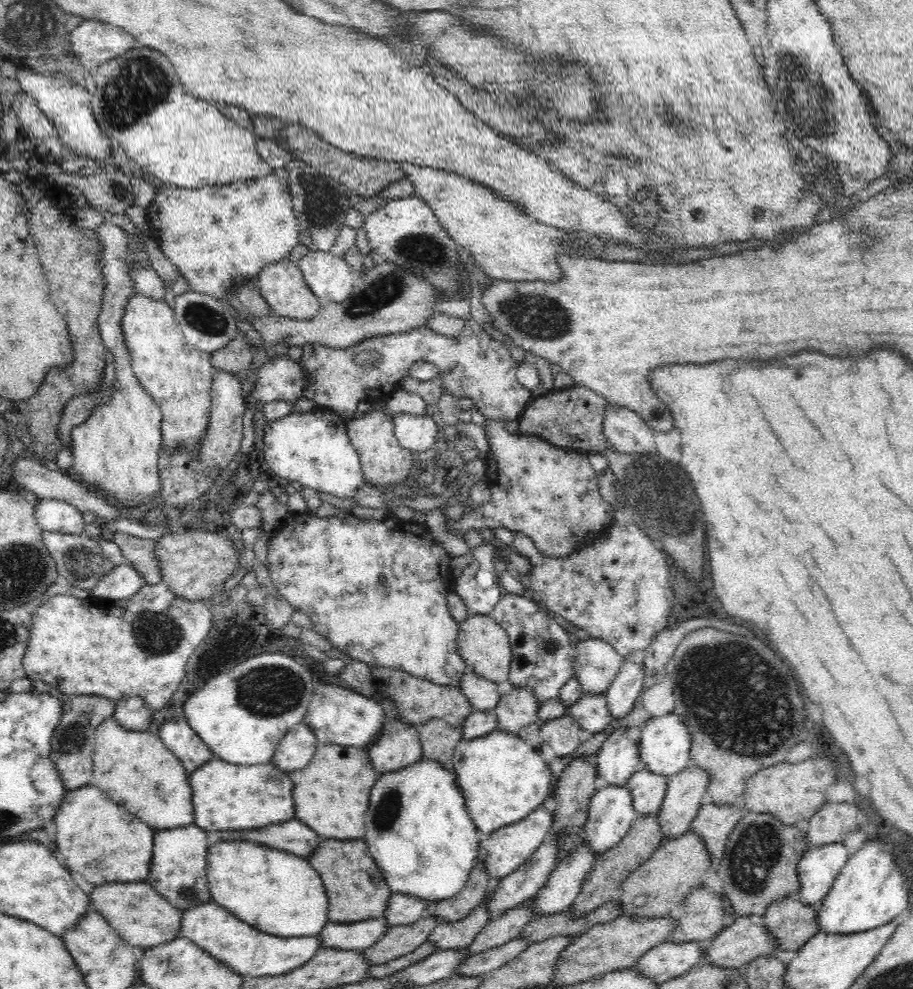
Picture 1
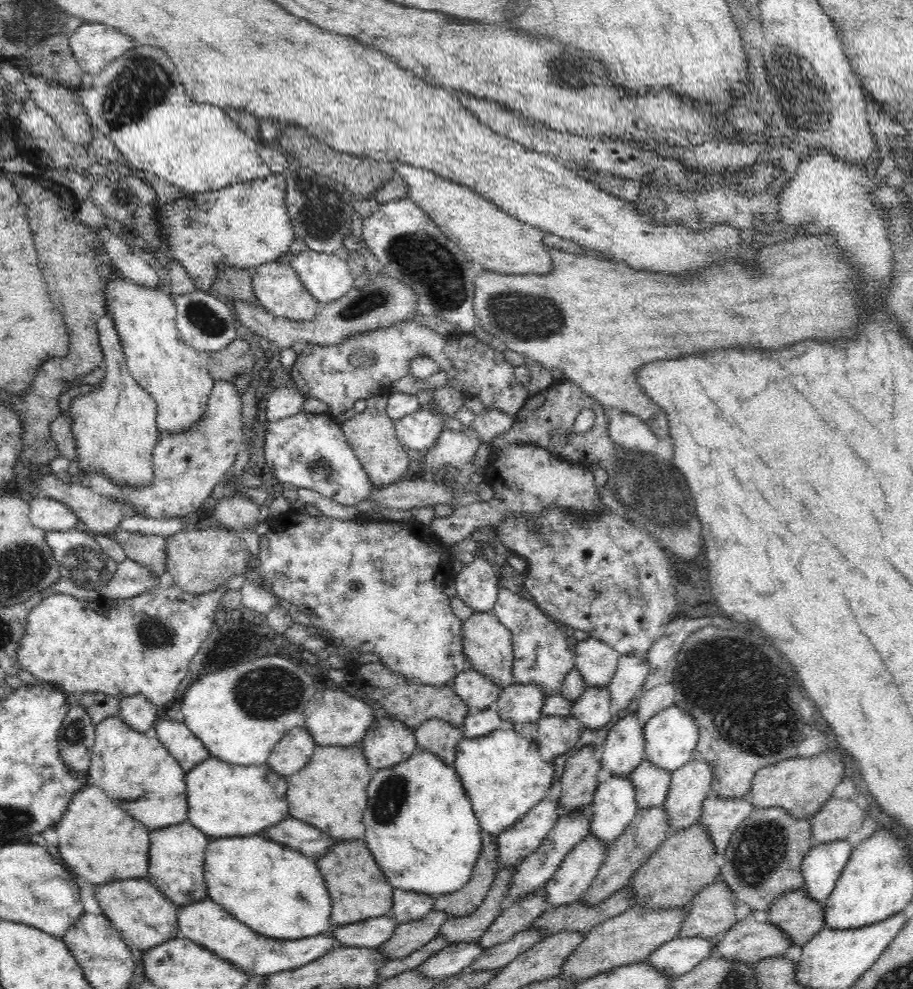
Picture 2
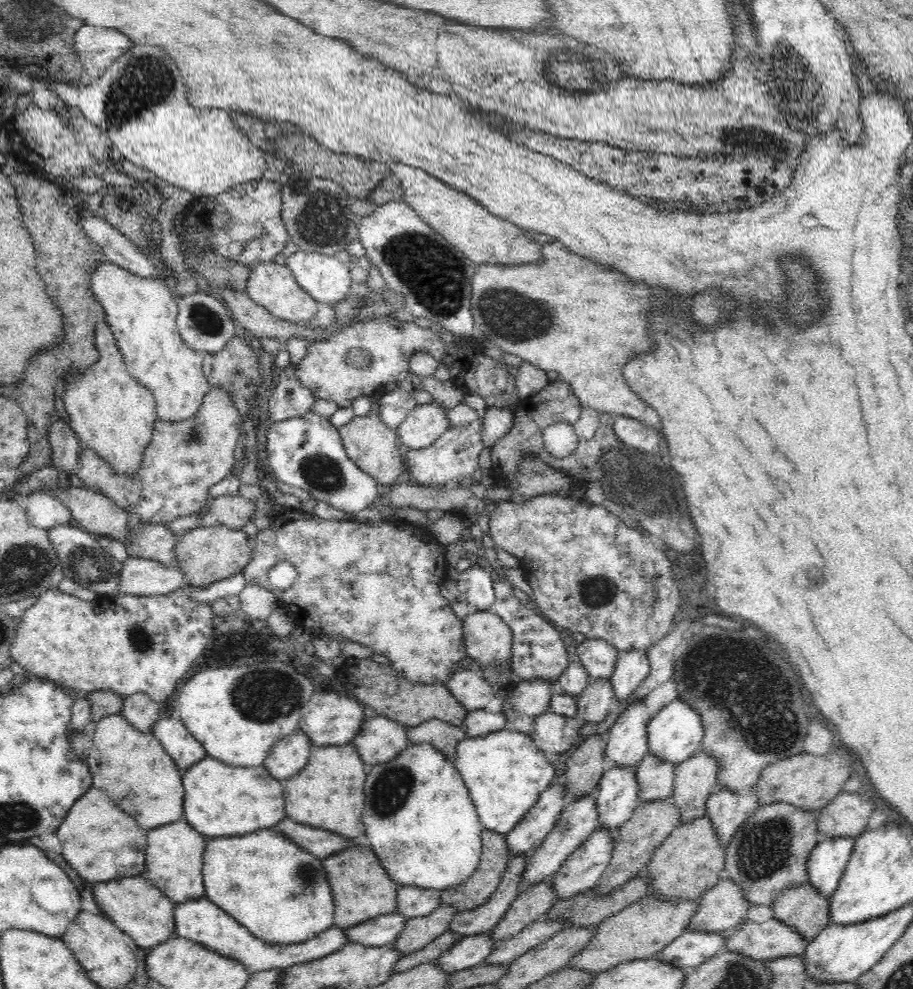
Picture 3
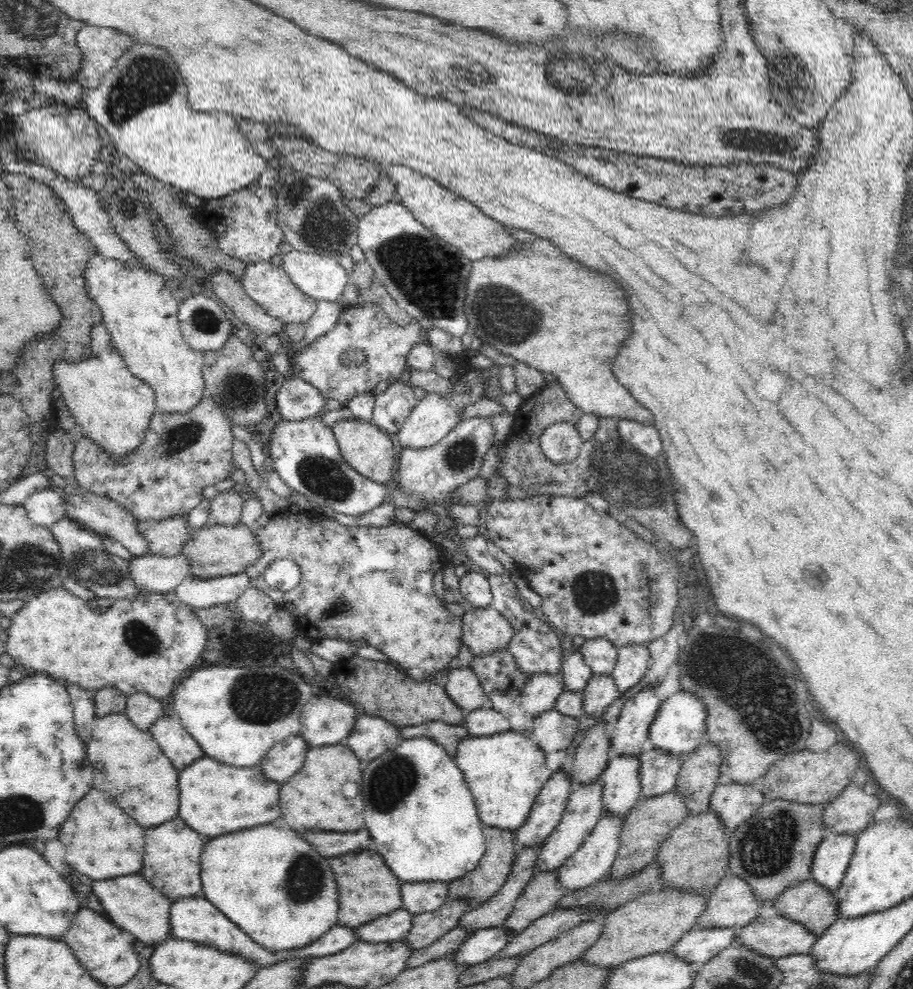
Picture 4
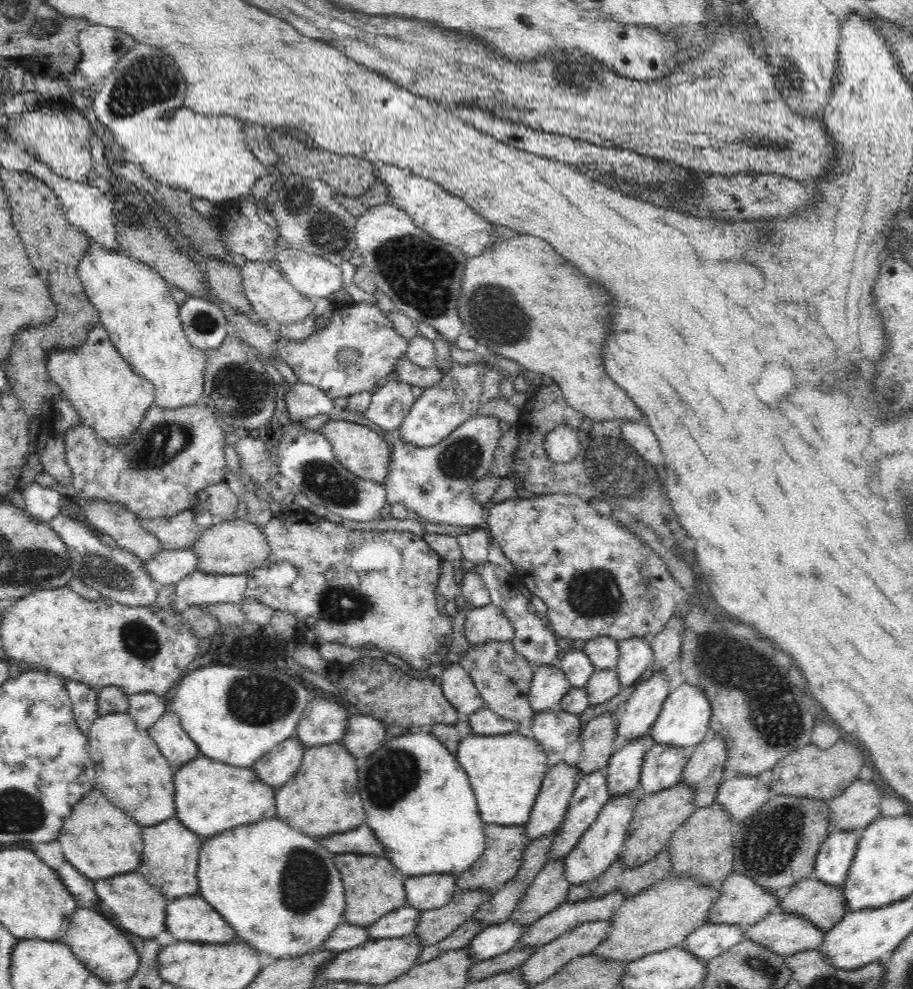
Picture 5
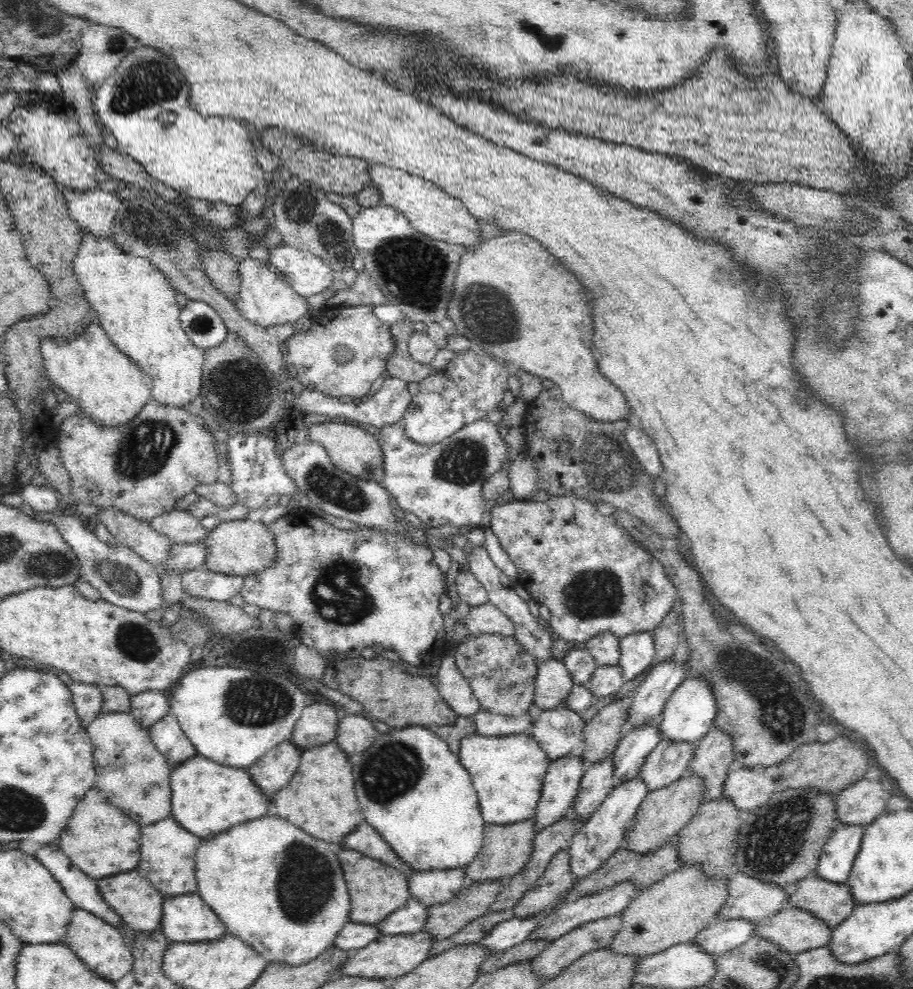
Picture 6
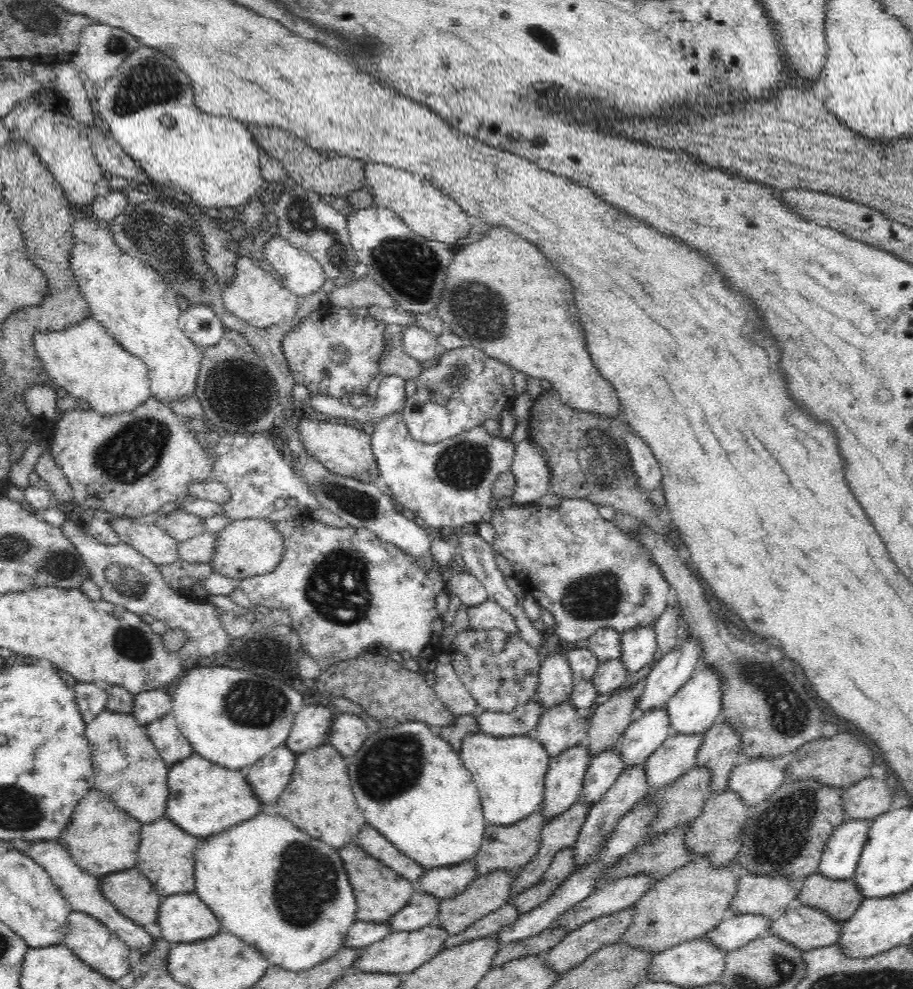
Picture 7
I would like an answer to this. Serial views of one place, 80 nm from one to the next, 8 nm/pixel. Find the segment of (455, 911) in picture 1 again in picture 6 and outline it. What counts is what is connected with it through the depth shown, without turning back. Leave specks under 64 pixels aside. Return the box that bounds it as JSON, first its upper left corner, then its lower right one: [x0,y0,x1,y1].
[464,817,536,885]

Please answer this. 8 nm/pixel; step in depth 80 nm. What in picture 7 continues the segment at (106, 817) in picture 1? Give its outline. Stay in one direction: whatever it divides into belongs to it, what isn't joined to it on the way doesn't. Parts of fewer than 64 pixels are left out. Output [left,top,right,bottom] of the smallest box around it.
[60,790,142,877]

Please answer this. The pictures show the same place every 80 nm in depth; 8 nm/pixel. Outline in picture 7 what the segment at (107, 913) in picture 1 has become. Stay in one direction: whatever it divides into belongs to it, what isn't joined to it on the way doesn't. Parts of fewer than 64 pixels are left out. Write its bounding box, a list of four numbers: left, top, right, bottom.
[99,868,160,928]

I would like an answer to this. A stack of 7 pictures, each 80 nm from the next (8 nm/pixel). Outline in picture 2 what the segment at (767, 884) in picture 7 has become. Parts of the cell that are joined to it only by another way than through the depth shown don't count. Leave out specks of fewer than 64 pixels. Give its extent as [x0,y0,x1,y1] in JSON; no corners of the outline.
[678,881,736,943]

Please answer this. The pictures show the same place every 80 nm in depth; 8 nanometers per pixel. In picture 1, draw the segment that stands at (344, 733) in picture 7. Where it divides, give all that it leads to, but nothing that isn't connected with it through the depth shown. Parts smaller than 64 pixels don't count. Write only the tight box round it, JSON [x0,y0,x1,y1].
[366,719,423,772]

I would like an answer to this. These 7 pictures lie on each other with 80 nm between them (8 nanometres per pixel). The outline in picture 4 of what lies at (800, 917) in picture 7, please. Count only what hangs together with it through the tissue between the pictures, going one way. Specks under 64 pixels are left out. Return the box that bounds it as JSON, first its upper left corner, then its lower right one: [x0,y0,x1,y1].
[734,914,817,960]

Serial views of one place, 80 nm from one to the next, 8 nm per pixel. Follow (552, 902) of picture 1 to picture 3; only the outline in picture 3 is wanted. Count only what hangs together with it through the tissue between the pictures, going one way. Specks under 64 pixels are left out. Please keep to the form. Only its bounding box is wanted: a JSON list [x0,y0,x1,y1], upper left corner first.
[551,827,614,899]

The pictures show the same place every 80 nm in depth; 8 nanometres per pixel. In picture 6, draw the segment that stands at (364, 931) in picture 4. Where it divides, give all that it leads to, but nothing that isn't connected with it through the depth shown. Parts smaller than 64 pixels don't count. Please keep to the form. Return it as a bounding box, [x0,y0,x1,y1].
[378,897,428,934]

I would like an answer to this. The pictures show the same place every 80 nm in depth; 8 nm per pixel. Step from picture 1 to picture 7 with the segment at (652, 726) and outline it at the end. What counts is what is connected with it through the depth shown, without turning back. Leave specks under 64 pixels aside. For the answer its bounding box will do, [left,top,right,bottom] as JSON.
[667,658,722,734]

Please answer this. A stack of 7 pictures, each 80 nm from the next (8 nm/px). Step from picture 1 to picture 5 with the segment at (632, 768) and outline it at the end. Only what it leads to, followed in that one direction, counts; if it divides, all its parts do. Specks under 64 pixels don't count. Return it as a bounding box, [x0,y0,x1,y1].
[616,670,670,741]

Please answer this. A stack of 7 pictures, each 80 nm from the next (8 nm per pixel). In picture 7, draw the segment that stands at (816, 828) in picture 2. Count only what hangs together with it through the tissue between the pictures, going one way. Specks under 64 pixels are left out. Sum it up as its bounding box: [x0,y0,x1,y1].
[842,778,894,822]

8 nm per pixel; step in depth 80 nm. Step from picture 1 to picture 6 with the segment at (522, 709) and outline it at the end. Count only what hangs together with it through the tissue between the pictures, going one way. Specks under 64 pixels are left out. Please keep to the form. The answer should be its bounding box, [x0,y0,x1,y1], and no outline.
[533,657,573,711]

